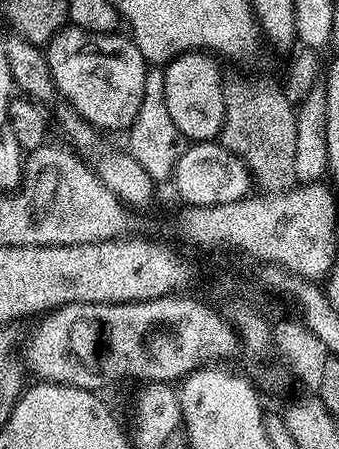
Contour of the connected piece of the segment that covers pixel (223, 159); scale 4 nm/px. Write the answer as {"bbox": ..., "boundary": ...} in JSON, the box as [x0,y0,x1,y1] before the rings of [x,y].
{"bbox":[173,142,252,206],"boundary":[[[194,142],[187,146],[174,167],[173,184],[186,206],[220,206],[245,200],[252,192],[249,168],[220,142]]]}

